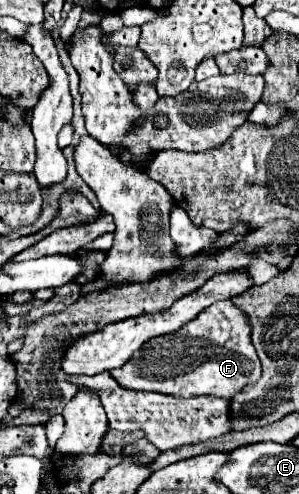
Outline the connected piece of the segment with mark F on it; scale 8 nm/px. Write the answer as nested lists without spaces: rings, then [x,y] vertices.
[[[218,301],[176,333],[154,337],[142,345],[126,365],[110,369],[108,373],[120,387],[132,391],[164,393],[172,397],[234,397],[246,383],[258,379],[262,365],[250,339],[248,315],[232,305],[232,301]]]

